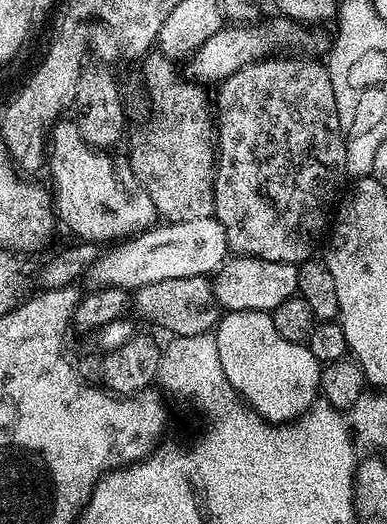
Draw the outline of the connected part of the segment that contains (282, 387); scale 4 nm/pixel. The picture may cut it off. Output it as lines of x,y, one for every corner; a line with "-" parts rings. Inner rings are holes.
259,310
226,312
216,324
215,337
221,367
228,386
237,392
259,416
273,424
284,424
295,420
310,408
316,400
321,383
322,364
315,358
306,344
287,342
278,333
274,316

